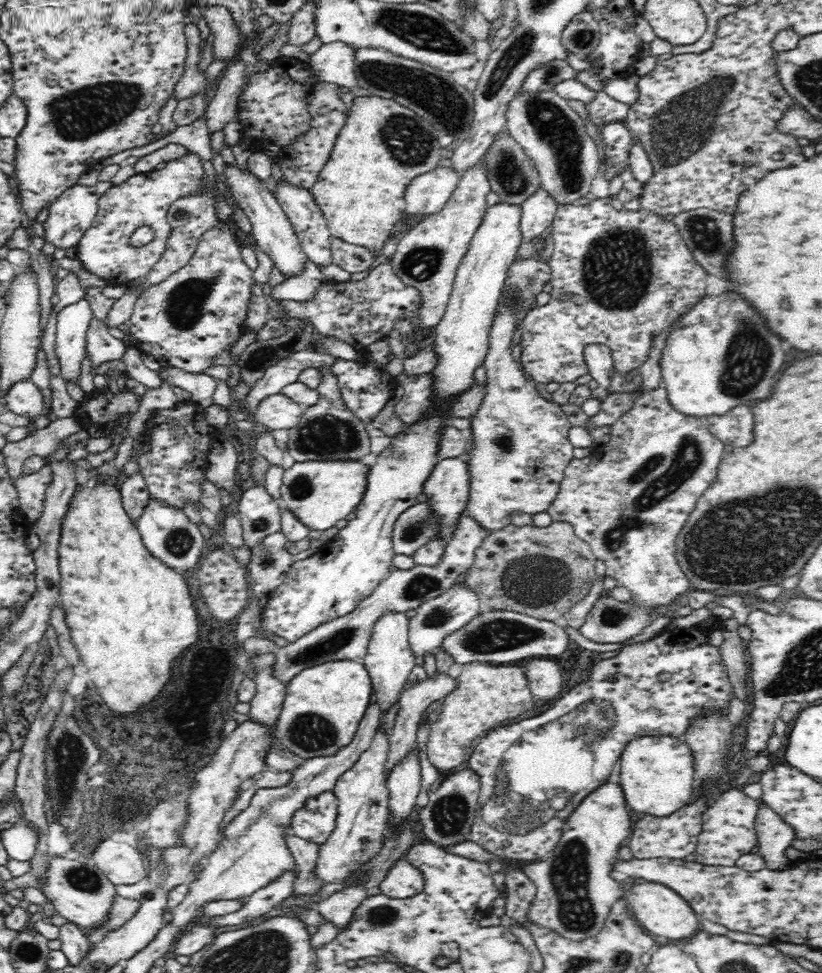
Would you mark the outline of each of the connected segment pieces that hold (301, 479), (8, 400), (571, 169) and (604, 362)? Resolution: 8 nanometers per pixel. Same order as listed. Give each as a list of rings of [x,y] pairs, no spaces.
[[[306,460],[283,473],[279,506],[289,508],[308,528],[326,530],[355,512],[367,489],[368,464],[361,460]]]
[[[22,380],[12,384],[1,396],[2,404],[14,414],[35,420],[44,412],[44,398],[31,380]]]
[[[520,89],[506,104],[504,120],[504,129],[536,163],[541,187],[552,194],[558,205],[573,204],[590,192],[590,184],[600,169],[599,147],[588,136],[584,120],[568,105],[568,100],[553,90]]]
[[[588,344],[582,350],[586,361],[586,373],[592,376],[598,386],[590,392],[589,398],[603,402],[607,398],[606,388],[610,384],[610,372],[614,370],[612,351],[604,344]]]

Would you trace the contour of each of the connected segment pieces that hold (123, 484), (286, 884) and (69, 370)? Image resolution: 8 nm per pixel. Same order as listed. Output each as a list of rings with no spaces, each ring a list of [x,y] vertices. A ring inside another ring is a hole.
[[[137,469],[133,474],[120,478],[118,482],[123,507],[131,516],[131,519],[136,521],[139,516],[142,516],[142,510],[144,510],[144,506],[146,506],[146,502],[150,498],[145,478]]]
[[[297,867],[284,870],[280,876],[270,880],[264,888],[256,890],[247,899],[248,902],[234,913],[224,916],[209,917],[209,924],[213,926],[234,926],[242,924],[247,920],[254,920],[257,916],[262,916],[286,901],[290,895],[294,894],[295,880],[297,878]]]
[[[87,297],[65,306],[57,314],[56,354],[66,382],[80,376],[80,362],[87,356],[87,334],[93,310]]]

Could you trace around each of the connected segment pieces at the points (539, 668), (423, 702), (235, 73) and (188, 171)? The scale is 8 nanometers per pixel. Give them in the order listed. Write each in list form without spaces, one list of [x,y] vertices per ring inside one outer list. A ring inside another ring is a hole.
[[[530,658],[522,662],[522,669],[532,695],[540,700],[550,700],[561,691],[562,672],[553,658]]]
[[[438,673],[436,680],[428,678],[421,684],[409,687],[402,692],[394,726],[389,736],[390,754],[386,762],[388,772],[392,771],[392,768],[413,750],[412,746],[417,742],[418,725],[428,705],[437,700],[443,700],[456,688],[456,679],[444,673]]]
[[[236,61],[227,65],[221,74],[221,80],[217,82],[215,95],[209,97],[204,117],[208,123],[210,133],[222,130],[228,121],[236,118],[237,105],[239,104],[240,86],[244,84],[246,66],[242,61]]]
[[[189,153],[167,162],[162,170],[137,173],[126,182],[113,185],[99,199],[97,216],[92,226],[76,244],[76,258],[84,269],[106,279],[110,285],[129,285],[142,279],[152,271],[166,250],[166,240],[171,232],[168,210],[181,197],[198,192],[204,174],[200,158]],[[140,226],[150,226],[154,230],[154,239],[140,247],[131,246],[130,236]]]

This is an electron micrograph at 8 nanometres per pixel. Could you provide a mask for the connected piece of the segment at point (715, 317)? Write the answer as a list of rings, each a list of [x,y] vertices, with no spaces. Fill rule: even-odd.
[[[734,292],[702,298],[679,318],[665,343],[660,360],[662,386],[677,412],[697,419],[724,416],[736,406],[770,396],[774,374],[784,362],[782,340]]]

